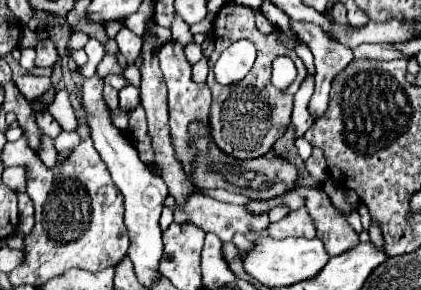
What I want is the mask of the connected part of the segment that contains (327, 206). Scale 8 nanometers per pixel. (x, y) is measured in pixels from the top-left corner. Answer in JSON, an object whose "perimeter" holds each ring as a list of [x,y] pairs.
{"perimeter":[[[294,188],[294,190],[290,190],[288,194],[278,196],[278,198],[272,198],[272,200],[250,202],[250,204],[246,204],[246,208],[252,210],[252,212],[268,212],[272,206],[278,206],[278,204],[286,204],[286,206],[290,206],[290,210],[298,210],[298,208],[304,206],[304,208],[308,210],[308,214],[312,216],[312,220],[314,220],[318,238],[322,238],[326,250],[330,250],[330,256],[338,256],[338,254],[346,252],[350,246],[356,246],[356,244],[358,244],[358,234],[356,234],[356,230],[348,224],[348,220],[346,220],[348,216],[346,216],[342,210],[338,210],[338,208],[332,204],[330,196],[328,196],[326,192],[322,192],[322,190],[314,190],[314,188]]]}

